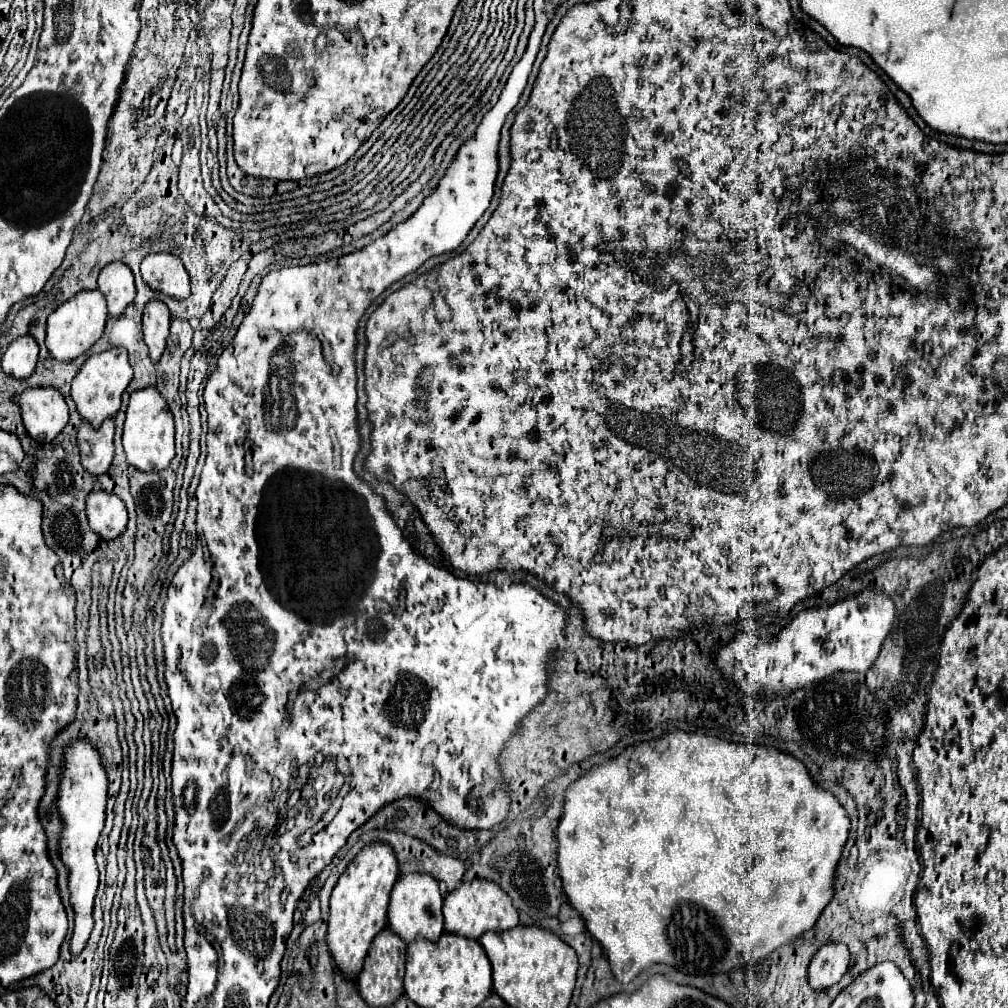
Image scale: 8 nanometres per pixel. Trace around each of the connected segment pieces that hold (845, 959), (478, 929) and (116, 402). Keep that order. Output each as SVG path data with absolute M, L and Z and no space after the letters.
M829 942L813 956L807 972L809 986L825 990L837 984L849 968L849 950L843 942Z
M473 880L461 884L455 892L449 892L445 896L443 904L443 928L449 934L459 934L471 940L479 940L481 934L493 930L493 932L505 932L519 924L519 916L515 906L511 904L511 898L501 890L495 888L489 880Z
M119 346L119 348L111 348L111 350L89 356L71 384L71 398L75 400L81 418L89 422L93 428L99 428L99 424L105 418L115 416L115 412L121 406L121 394L129 386L131 378L133 378L133 368L129 366L125 348Z

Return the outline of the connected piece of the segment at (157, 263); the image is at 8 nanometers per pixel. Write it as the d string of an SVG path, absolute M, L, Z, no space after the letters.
M151 252L141 262L143 280L163 294L177 300L189 296L189 274L179 256L169 252Z

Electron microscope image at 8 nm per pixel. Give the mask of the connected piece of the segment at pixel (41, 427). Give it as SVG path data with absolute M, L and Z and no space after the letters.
M53 386L25 388L21 394L21 416L27 432L39 442L51 442L67 426L69 408Z

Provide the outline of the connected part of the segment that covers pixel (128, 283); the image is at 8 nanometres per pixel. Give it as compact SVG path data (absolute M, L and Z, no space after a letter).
M119 260L103 266L99 272L99 290L107 298L109 314L119 316L135 298L135 280L131 268Z

